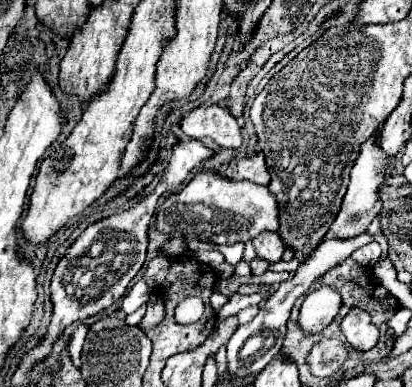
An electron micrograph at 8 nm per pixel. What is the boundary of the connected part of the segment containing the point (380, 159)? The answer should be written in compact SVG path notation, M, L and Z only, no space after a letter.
M375 131L361 147L361 155L357 159L357 163L353 165L351 171L351 181L345 193L345 199L341 203L341 209L331 225L331 229L327 231L327 235L323 239L349 239L349 237L357 237L361 233L367 231L369 223L379 215L381 211L381 199L379 199L379 191L385 185L385 181L391 177L393 173L393 159L387 159L387 155L383 153L383 149L379 147L379 133Z

